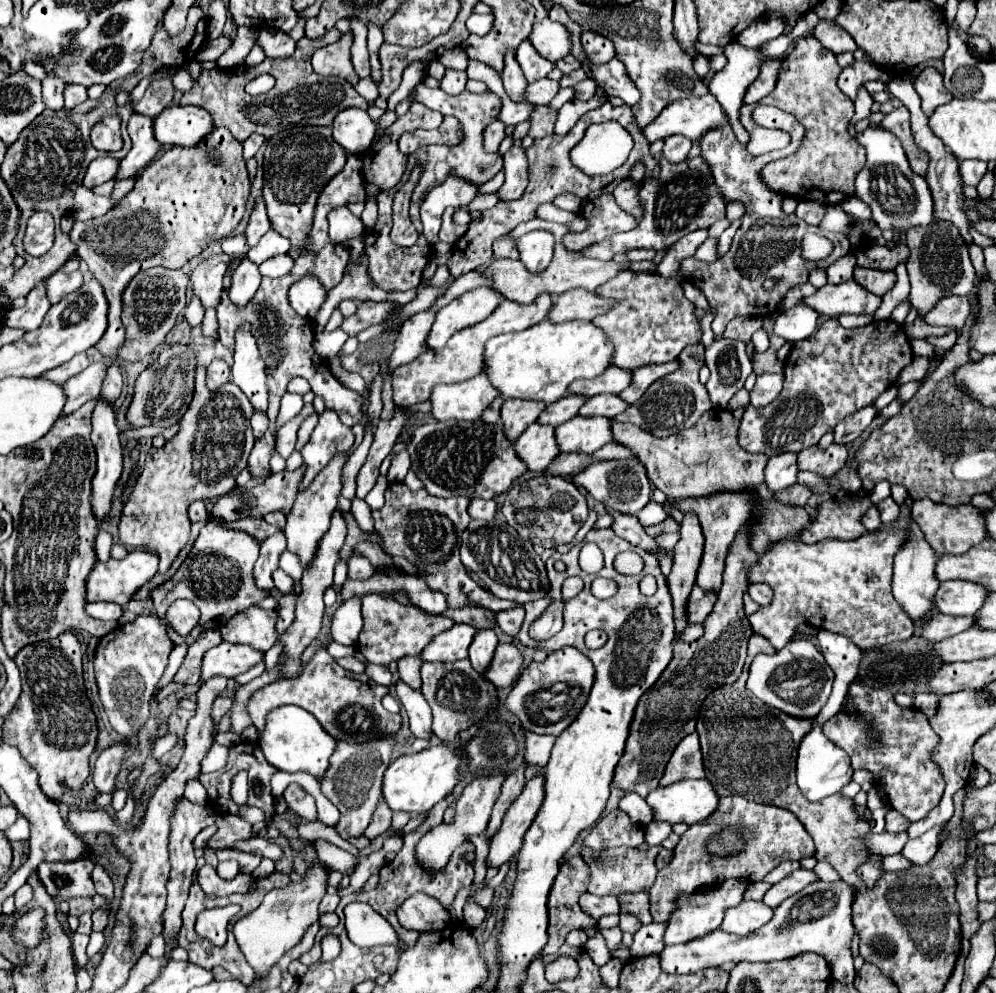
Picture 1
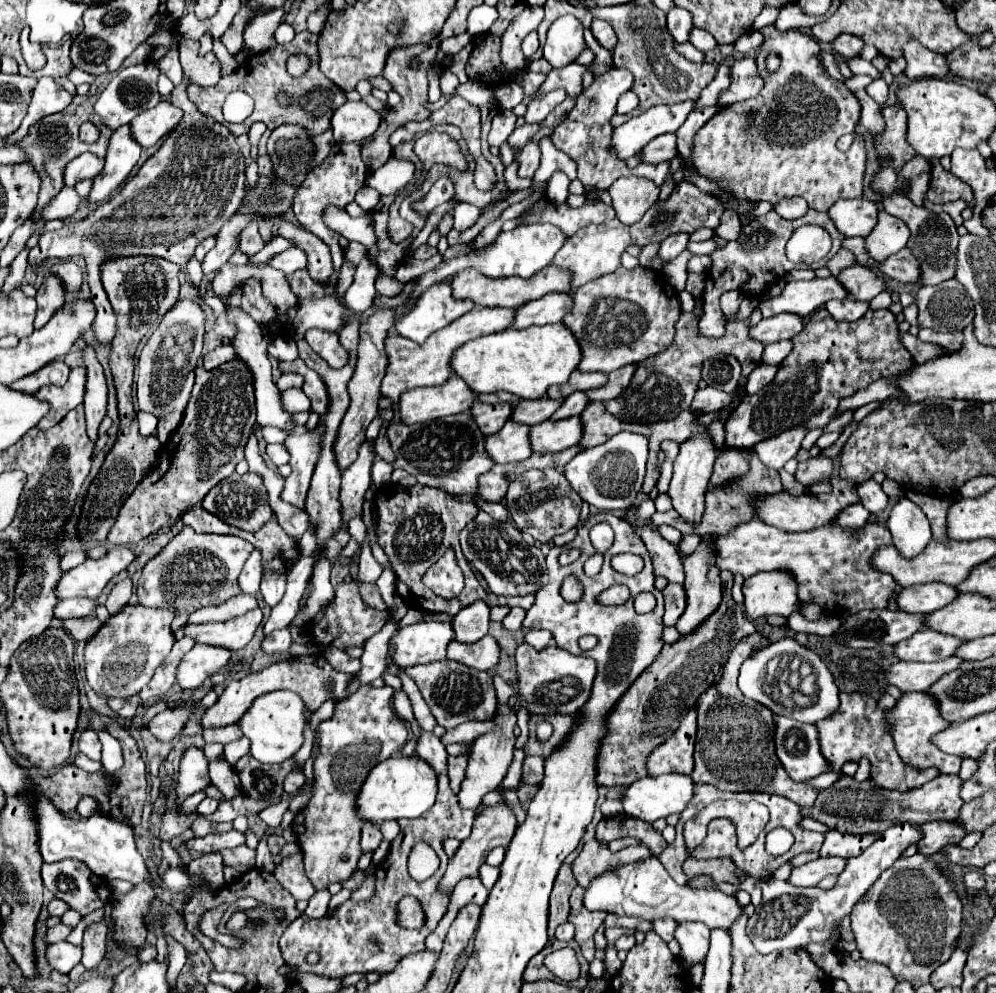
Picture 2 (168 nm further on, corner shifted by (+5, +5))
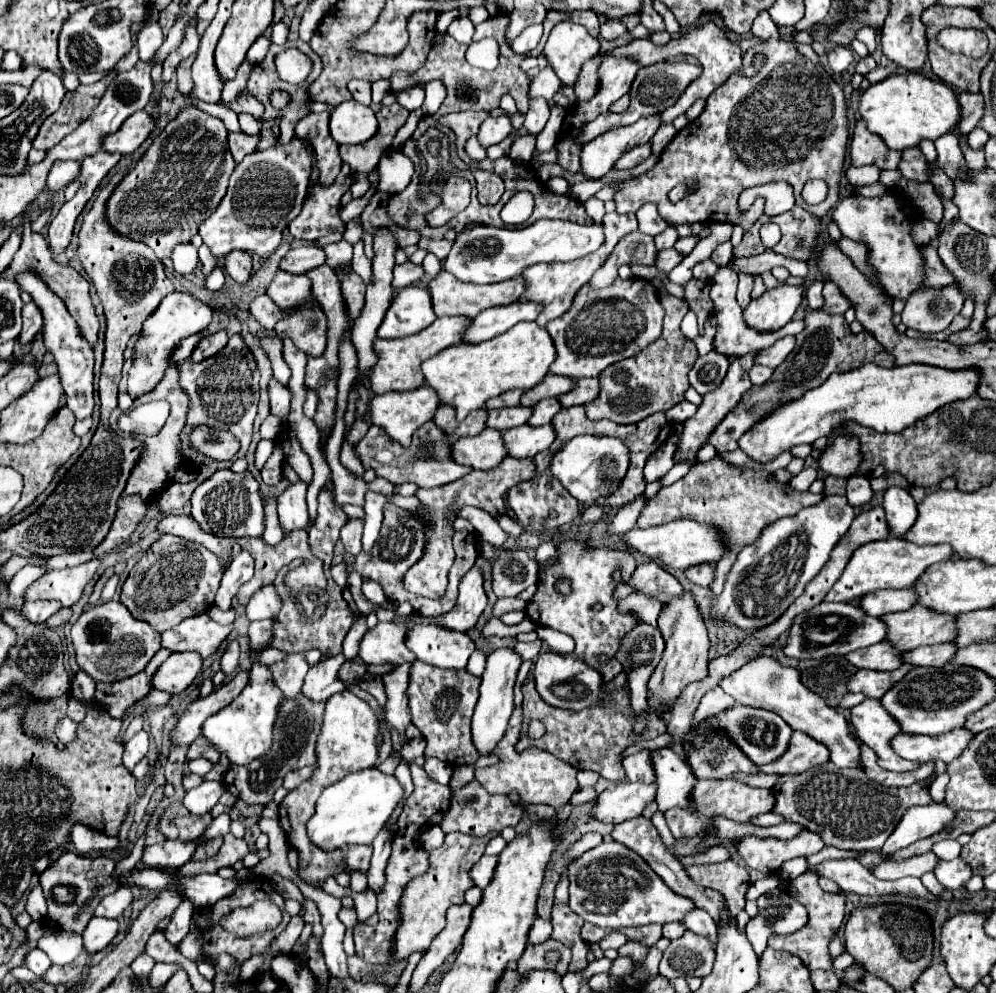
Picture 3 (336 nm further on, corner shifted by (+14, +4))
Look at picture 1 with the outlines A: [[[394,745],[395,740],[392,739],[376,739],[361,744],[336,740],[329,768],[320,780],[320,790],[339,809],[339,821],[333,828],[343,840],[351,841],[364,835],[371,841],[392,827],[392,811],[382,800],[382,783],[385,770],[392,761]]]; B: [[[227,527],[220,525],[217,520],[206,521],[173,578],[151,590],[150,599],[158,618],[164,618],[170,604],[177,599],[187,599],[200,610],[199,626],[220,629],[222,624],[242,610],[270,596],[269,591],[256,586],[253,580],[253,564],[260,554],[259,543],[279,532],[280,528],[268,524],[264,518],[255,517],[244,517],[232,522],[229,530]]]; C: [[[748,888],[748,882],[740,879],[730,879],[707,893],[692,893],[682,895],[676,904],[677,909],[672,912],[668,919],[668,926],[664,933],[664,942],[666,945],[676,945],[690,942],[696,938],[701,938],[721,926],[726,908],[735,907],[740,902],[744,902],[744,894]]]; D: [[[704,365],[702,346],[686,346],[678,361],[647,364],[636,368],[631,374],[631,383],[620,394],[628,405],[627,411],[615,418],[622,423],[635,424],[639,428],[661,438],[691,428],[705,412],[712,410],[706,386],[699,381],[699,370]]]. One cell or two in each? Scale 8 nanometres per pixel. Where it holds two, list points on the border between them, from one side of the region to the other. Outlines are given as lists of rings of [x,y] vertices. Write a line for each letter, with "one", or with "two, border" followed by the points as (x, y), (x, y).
A: two, border (381, 800), (376, 804), (371, 819), (364, 829), (364, 834)
B: two, border (232, 526), (235, 530), (249, 533), (260, 542)
C: one
D: two, border (678, 361), (678, 366), (673, 371), (658, 378), (634, 402), (628, 405)

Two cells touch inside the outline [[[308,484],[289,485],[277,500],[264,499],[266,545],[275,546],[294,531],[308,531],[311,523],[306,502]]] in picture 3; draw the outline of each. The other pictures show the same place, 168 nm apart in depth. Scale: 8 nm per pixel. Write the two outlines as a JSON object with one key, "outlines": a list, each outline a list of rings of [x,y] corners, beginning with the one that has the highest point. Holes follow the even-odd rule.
{"outlines":[[[[300,481],[289,485],[276,500],[277,513],[284,537],[294,531],[308,531],[311,523],[306,502],[308,484]]],[[[273,498],[264,499],[265,531],[262,539],[266,545],[275,546],[283,540],[284,533],[277,513],[277,502]]]]}

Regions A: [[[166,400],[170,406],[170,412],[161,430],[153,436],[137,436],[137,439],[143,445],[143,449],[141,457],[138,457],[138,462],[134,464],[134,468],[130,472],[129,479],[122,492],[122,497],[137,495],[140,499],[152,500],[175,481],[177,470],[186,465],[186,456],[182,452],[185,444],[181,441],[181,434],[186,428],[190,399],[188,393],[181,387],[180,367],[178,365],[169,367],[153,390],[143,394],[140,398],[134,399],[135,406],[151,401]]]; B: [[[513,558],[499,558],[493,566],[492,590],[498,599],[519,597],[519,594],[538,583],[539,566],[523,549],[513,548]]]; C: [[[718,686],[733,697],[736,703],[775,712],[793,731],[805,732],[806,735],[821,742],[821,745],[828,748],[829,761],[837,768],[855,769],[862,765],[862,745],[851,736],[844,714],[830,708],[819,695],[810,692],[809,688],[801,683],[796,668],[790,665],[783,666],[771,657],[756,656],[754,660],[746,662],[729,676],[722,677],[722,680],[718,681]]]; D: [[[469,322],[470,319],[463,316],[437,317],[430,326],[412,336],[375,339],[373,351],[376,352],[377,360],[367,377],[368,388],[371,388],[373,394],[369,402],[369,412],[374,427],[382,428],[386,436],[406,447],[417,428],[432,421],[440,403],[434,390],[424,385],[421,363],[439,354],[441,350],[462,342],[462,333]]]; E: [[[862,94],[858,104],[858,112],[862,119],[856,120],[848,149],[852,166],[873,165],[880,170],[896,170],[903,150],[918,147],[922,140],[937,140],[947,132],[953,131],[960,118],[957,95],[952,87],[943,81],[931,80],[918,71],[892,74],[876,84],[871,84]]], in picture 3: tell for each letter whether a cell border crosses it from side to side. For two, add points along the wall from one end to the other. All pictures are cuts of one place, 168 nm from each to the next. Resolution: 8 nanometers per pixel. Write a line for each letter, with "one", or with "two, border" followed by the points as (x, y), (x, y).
A: one
B: one
C: one
D: two, border (423, 385), (408, 391), (388, 391), (373, 395)
E: two, border (862, 119), (868, 131), (878, 135), (888, 147), (896, 149), (899, 153)

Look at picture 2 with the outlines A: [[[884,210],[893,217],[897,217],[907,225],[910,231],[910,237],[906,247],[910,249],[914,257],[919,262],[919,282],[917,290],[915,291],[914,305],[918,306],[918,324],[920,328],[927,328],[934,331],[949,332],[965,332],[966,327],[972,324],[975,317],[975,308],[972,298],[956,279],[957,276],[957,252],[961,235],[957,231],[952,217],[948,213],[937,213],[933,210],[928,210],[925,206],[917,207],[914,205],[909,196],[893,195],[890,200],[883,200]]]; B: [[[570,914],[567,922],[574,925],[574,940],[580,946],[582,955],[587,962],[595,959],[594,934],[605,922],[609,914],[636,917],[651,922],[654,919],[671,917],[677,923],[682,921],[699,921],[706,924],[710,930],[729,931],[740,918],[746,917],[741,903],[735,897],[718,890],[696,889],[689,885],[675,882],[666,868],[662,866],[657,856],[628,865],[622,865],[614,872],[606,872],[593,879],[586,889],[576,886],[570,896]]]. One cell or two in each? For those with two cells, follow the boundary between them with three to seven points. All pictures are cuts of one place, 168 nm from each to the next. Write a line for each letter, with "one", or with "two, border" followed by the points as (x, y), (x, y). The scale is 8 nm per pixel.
A: two, border (954, 278), (949, 278), (937, 284), (922, 284), (918, 286)
B: two, border (585, 889), (583, 904), (589, 910), (600, 909), (609, 913)

